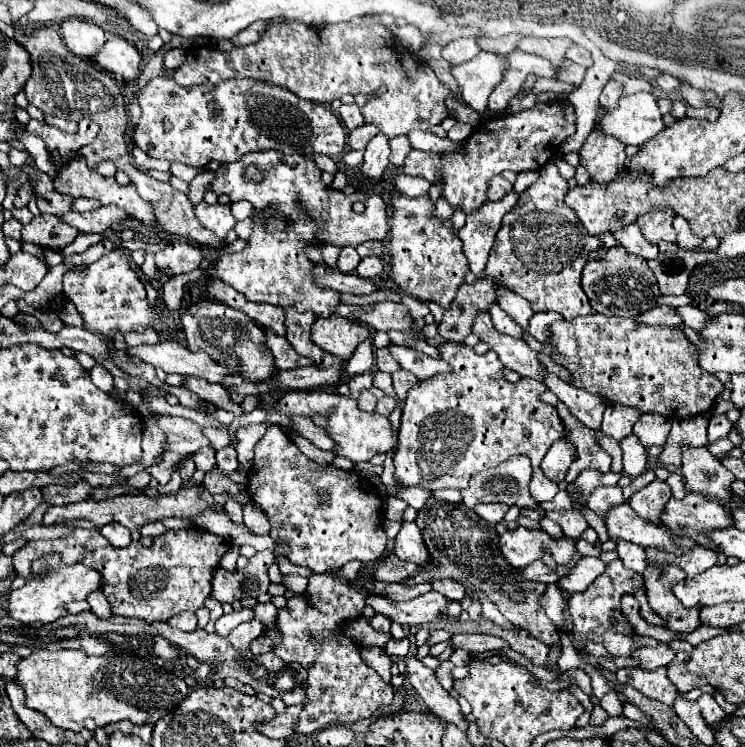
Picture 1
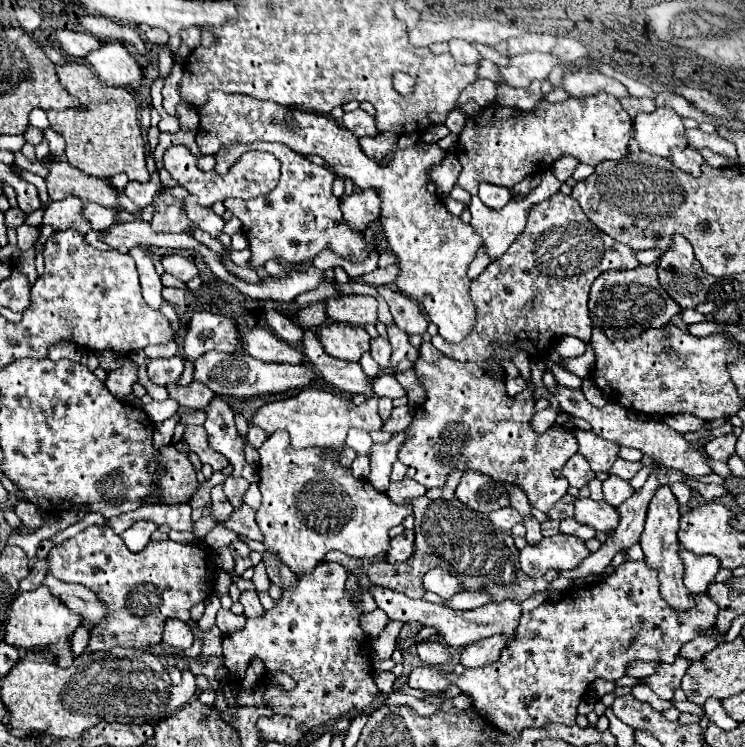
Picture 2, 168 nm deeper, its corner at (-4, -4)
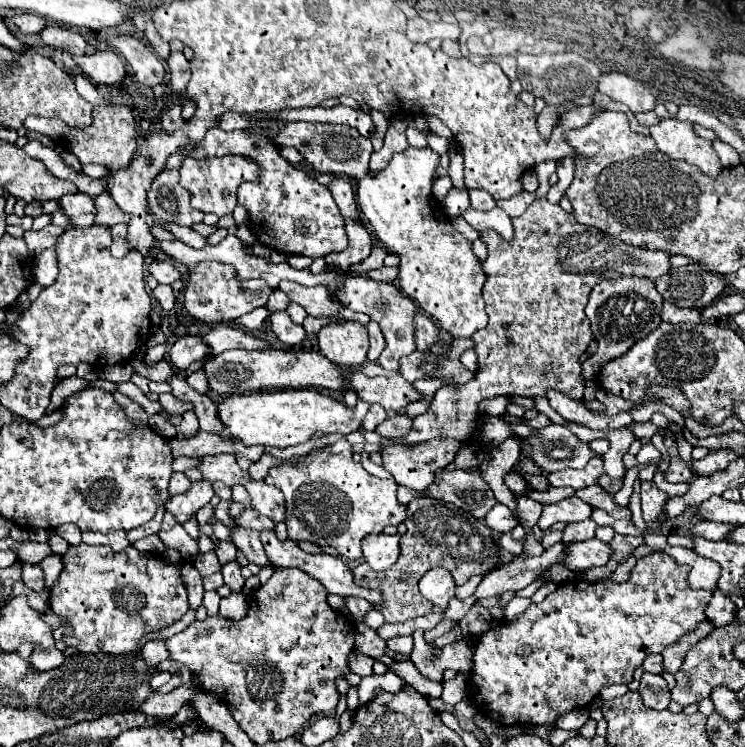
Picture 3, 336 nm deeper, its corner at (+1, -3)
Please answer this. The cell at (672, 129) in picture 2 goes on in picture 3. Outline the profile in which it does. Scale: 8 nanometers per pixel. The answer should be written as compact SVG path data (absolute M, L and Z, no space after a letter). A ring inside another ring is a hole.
M667 117L667 119L661 119L657 125L649 127L649 133L657 149L671 159L683 159L687 163L693 163L705 175L711 175L711 177L715 177L719 169L723 169L711 141L699 137L693 131L691 123L687 121Z

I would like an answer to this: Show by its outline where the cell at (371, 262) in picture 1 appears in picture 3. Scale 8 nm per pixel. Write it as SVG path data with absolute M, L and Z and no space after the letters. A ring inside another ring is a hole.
M379 267L379 269L373 269L367 273L369 279L373 281L395 281L397 279L397 267Z

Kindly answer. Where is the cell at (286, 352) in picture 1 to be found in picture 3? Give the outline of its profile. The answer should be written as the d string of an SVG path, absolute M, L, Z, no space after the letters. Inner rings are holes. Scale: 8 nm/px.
M217 325L209 331L203 331L201 337L203 337L205 343L209 343L213 355L219 355L219 353L229 351L229 349L245 349L245 351L271 349L271 345L265 339L261 339L257 335L249 335L249 333L241 331L239 327Z

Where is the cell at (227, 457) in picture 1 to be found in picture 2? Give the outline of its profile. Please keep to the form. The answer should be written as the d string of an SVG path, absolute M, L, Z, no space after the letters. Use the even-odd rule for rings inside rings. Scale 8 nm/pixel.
M228 476L224 481L223 488L225 494L234 508L240 508L240 506L242 506L242 496L246 494L248 486L250 486L250 484L248 484L244 478Z

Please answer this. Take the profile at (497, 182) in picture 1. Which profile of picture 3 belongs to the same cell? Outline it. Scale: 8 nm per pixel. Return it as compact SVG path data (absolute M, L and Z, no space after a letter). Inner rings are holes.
M471 189L469 199L471 199L471 207L475 207L479 211L491 211L495 207L495 203L497 203L493 199L493 195L483 191L483 189Z

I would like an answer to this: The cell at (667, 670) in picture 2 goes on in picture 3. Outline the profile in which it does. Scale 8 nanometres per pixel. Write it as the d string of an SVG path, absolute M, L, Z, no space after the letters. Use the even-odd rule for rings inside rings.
M703 621L699 625L699 631L691 631L691 635L685 635L683 639L679 639L679 643L675 643L675 647L667 647L667 651L663 651L663 671L675 675L679 671L679 667L683 665L687 651L693 649L709 631L711 631L711 625L707 621Z

